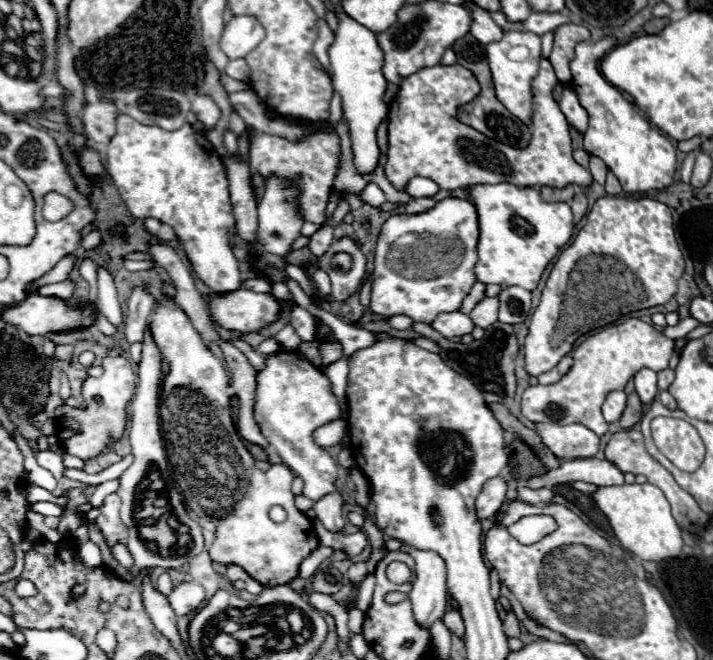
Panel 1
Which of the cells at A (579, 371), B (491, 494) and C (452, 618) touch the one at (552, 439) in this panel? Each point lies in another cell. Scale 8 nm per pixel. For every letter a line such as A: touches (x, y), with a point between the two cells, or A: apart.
A: touches (569, 423)
B: apart
C: apart

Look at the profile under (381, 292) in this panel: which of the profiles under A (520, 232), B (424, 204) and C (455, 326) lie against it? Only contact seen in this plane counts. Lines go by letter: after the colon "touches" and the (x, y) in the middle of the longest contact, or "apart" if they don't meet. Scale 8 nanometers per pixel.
A: touches (478, 236)
B: touches (409, 214)
C: touches (443, 313)

